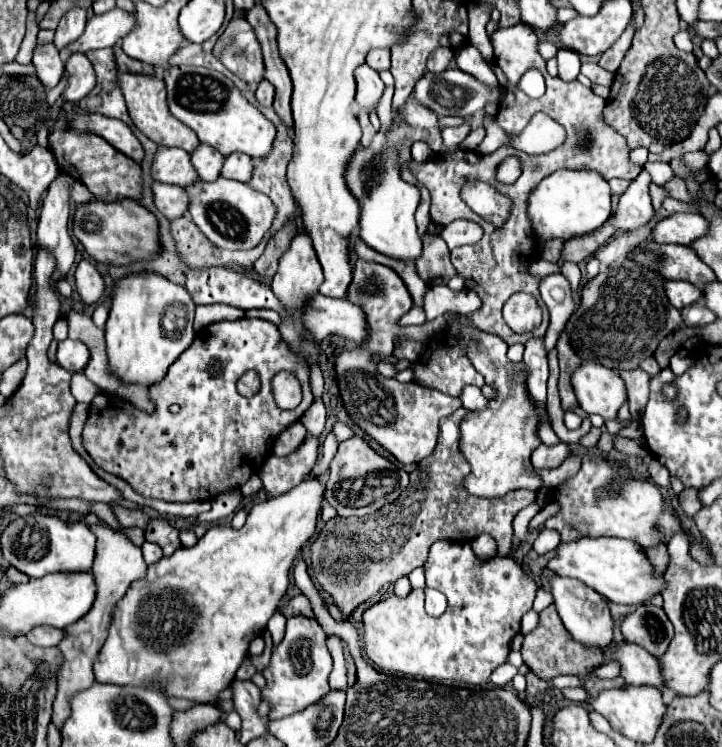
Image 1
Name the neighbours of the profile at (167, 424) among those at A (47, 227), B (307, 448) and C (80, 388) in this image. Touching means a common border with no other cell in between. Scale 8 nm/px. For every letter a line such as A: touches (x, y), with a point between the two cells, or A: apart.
A: apart
B: touches (263, 461)
C: touches (95, 396)

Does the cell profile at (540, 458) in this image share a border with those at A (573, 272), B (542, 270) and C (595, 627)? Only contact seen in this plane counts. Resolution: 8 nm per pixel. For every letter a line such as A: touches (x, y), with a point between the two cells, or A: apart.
A: apart
B: apart
C: apart

